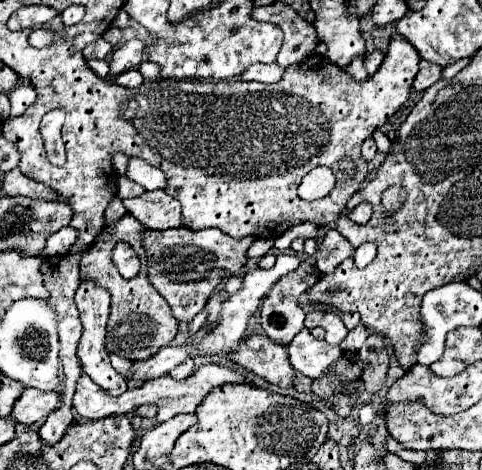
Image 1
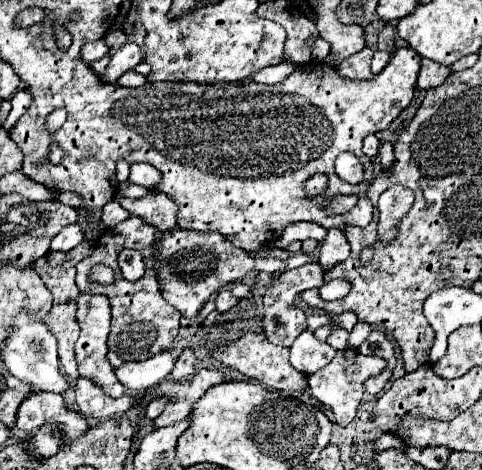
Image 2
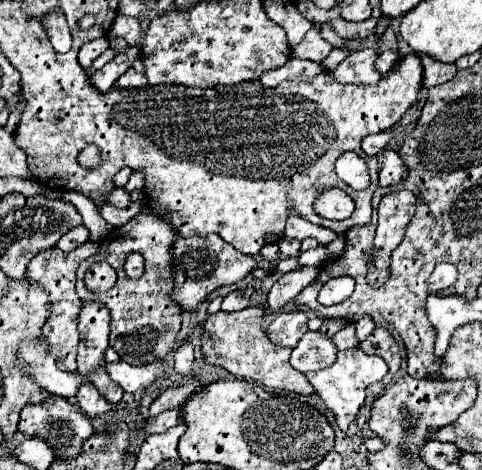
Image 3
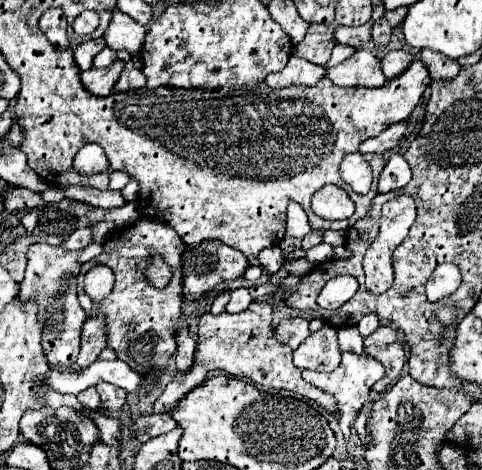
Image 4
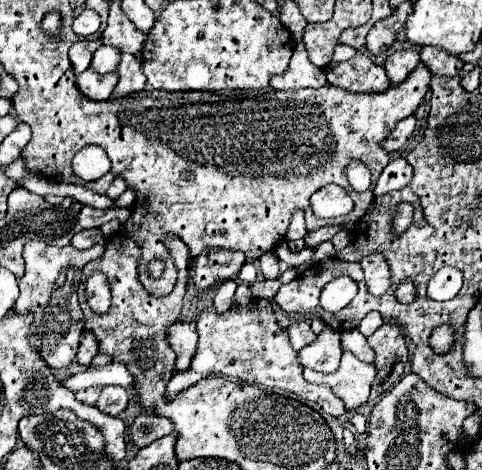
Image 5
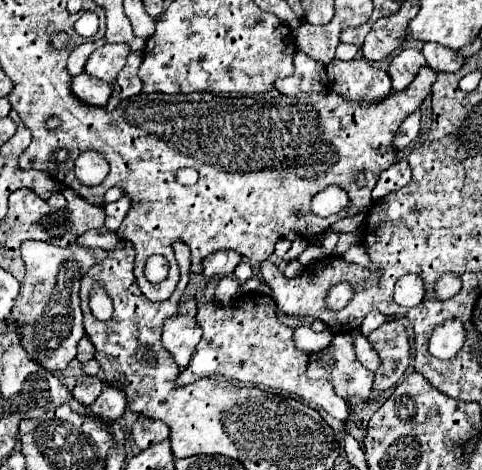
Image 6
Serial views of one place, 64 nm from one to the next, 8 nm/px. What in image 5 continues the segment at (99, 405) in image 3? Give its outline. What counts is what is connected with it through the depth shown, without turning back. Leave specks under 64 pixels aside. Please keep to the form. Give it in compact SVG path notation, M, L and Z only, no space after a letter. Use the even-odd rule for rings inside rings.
M100 388L80 390L80 392L76 392L76 400L80 400L80 402L84 402L84 404L94 406L94 404L96 404L96 400L98 400L98 394L100 394Z

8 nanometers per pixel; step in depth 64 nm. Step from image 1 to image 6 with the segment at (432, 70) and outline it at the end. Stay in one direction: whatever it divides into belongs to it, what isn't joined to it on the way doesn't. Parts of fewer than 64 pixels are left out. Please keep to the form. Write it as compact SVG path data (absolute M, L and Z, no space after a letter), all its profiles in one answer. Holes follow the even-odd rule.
M424 44L422 54L434 72L458 72L464 64L460 52L452 52L440 44Z

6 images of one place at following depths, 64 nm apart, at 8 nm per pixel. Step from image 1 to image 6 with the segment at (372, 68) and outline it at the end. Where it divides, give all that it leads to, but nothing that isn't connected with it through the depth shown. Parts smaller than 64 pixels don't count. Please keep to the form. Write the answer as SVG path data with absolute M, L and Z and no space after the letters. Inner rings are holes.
M416 48L402 50L398 56L394 56L388 68L388 74L392 78L392 90L404 90L422 66L426 66L426 60Z

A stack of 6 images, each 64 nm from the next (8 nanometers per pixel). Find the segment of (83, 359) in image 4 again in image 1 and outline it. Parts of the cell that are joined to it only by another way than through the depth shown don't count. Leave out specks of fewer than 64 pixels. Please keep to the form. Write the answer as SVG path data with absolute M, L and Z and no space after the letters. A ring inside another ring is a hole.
M86 278L80 282L78 290L76 290L76 304L80 310L80 320L82 320L82 338L78 344L78 358L82 364L84 374L88 374L102 390L106 390L110 396L120 396L122 392L128 390L126 380L112 368L110 364L110 356L104 348L104 338L106 338L106 322L108 322L108 314L110 314L110 292L104 290L102 286L98 286L94 280Z

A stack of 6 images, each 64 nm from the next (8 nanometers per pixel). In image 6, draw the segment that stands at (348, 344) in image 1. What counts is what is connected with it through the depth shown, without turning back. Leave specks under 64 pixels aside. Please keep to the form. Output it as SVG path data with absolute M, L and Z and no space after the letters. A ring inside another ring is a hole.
M372 310L370 314L366 314L366 318L364 318L364 322L362 322L362 326L360 326L360 332L364 334L364 336L370 336L370 332L374 332L378 326L382 326L386 322L386 316L382 316L380 312L376 312L376 310Z

